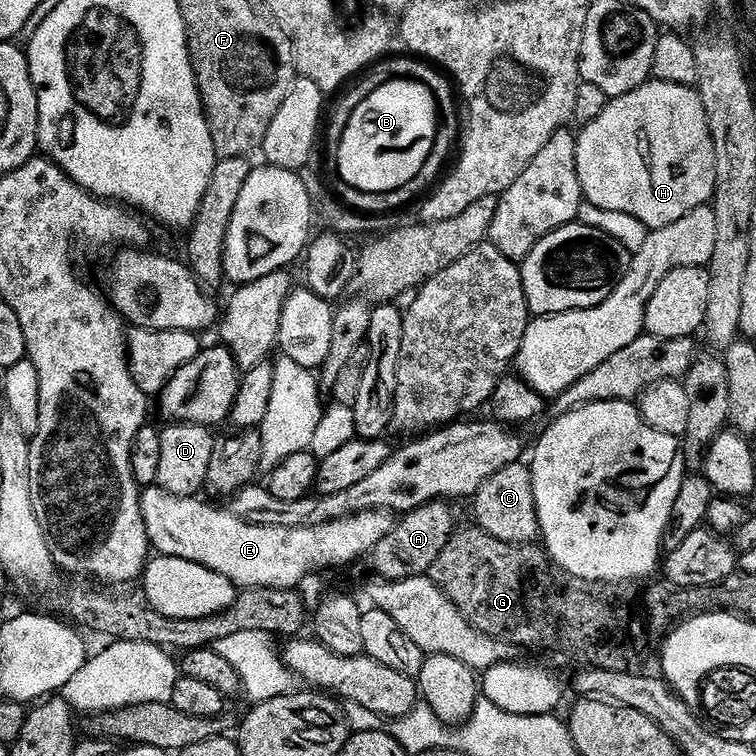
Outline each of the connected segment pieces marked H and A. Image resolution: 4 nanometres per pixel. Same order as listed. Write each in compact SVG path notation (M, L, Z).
M649 79L648 83L630 90L630 94L609 99L606 110L594 118L594 122L583 125L576 136L576 161L578 162L578 178L580 189L584 191L584 200L594 206L602 206L602 210L618 210L622 214L634 214L638 222L645 224L650 230L670 226L670 222L678 222L678 218L686 218L690 210L705 207L716 192L716 171L714 170L714 142L710 134L710 126L706 122L706 106L702 106L702 98L695 87L687 88L674 82L662 82Z
M441 499L432 500L413 512L403 513L393 523L390 534L378 542L374 553L375 575L381 580L405 580L429 575L434 562L438 562L438 554L446 550L446 542L450 542L452 533L457 531L458 523L456 524L456 516L452 513L452 506Z

